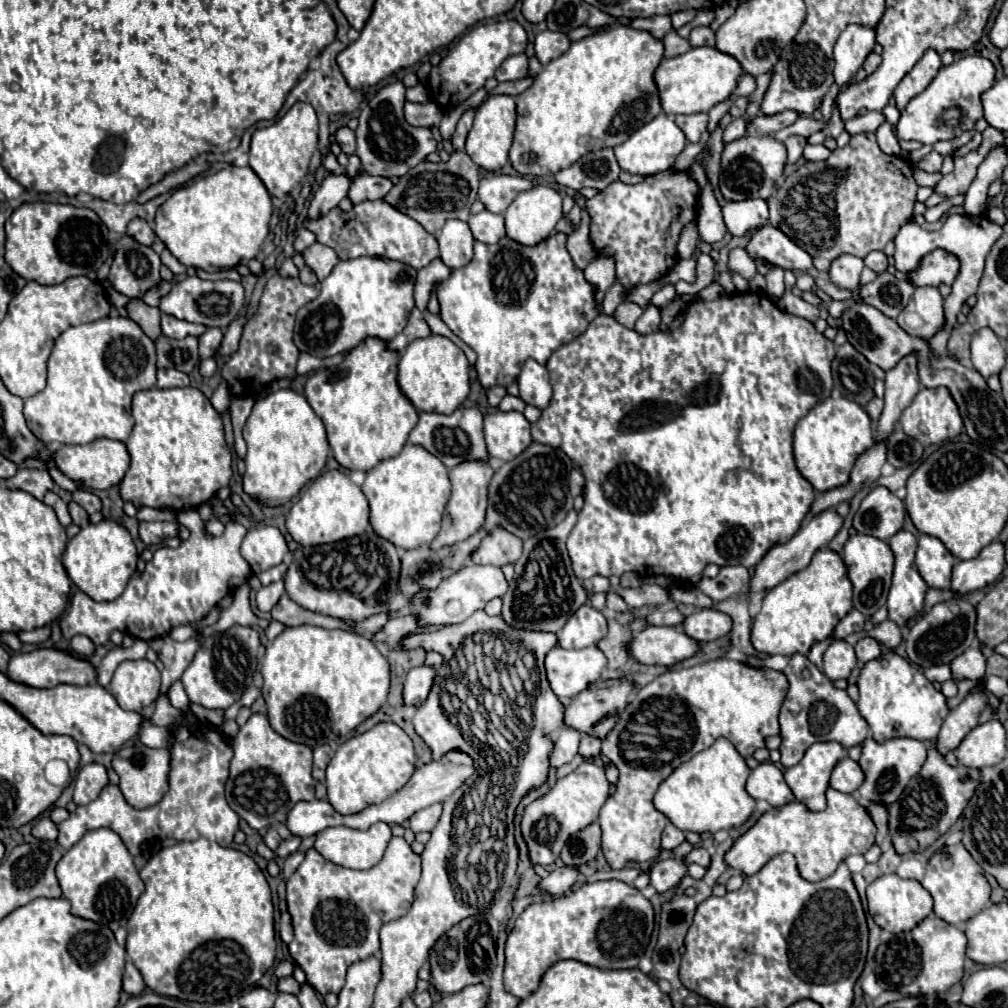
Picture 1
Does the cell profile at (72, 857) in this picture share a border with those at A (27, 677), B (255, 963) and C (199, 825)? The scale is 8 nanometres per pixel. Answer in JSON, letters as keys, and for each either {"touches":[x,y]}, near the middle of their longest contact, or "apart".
{"A":"apart","B":{"touches":[138,898]},"C":{"touches":[108,829]}}

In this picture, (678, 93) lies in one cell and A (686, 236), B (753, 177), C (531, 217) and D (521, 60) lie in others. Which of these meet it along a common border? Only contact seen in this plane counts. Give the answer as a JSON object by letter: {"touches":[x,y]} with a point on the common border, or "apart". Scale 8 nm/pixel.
{"A":"apart","B":"apart","C":"apart","D":"apart"}

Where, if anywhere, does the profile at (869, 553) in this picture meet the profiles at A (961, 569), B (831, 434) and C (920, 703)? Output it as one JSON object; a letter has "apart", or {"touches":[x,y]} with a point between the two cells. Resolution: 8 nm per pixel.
{"A":"apart","B":"apart","C":"apart"}

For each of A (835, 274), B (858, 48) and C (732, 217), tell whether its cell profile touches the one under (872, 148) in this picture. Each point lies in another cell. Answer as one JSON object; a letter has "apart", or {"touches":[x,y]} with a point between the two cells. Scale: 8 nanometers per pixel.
{"A":{"touches":[839,256]},"B":"apart","C":{"touches":[768,210]}}

